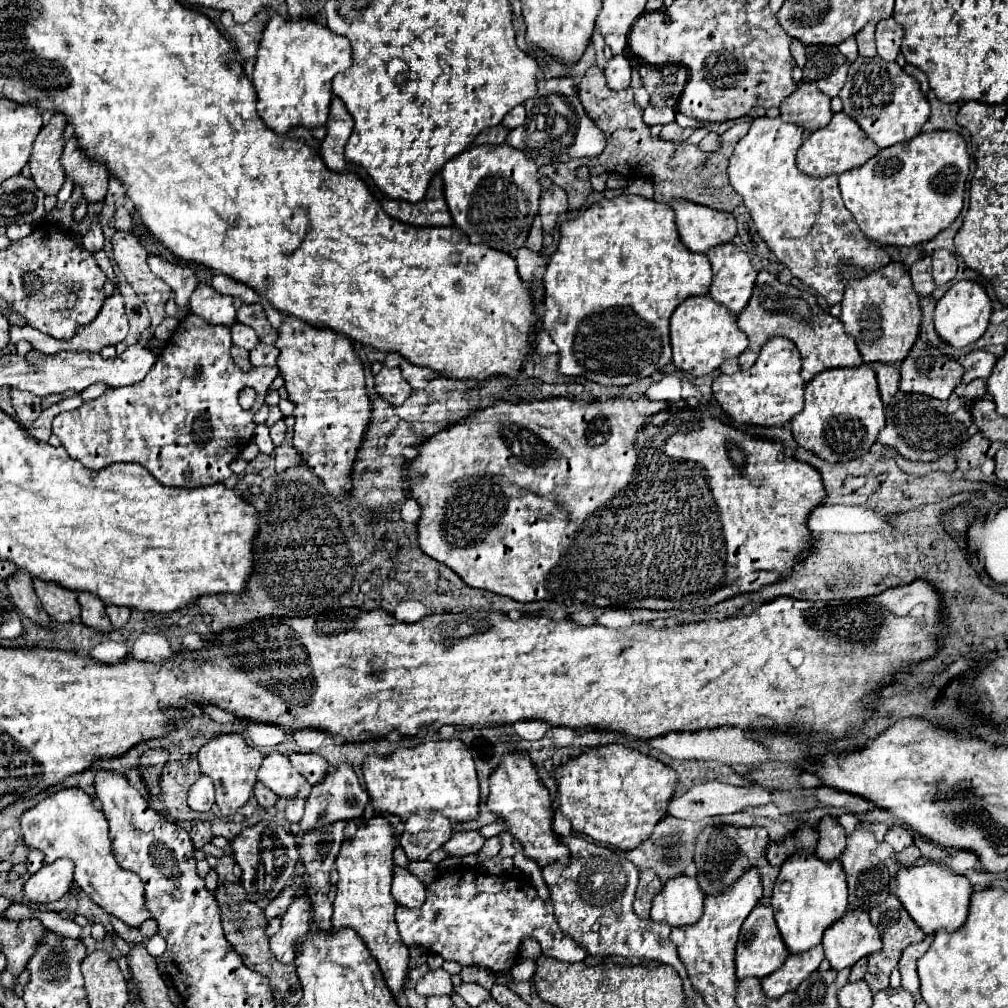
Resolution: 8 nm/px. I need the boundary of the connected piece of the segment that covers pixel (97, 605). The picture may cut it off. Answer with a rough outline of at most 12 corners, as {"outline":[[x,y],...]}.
{"outline":[[77,593],[81,621],[97,631],[111,631],[103,601]]}

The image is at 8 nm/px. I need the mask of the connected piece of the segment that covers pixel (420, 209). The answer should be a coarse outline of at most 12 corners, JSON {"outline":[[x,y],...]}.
{"outline":[[441,175],[433,177],[423,201],[385,197],[385,213],[409,225],[453,223]]}

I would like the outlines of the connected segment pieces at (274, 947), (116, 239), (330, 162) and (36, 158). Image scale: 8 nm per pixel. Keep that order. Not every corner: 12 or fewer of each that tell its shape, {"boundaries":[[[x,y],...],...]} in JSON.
{"boundaries":[[[295,897],[279,933],[269,939],[281,963],[293,963],[295,947],[311,925],[309,899]],[[127,231],[111,237],[113,255],[147,305],[153,327],[171,289],[147,267],[147,251]],[[333,97],[321,155],[335,173],[345,171],[343,149],[353,119]],[[55,113],[33,143],[29,167],[45,195],[65,181],[65,115]]]}

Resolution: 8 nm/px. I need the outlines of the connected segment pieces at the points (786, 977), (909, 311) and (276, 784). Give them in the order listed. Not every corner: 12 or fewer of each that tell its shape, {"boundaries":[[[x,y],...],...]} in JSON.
{"boundaries":[[[823,945],[789,955],[781,969],[763,977],[775,999],[795,991],[823,961]],[[903,265],[855,271],[841,301],[863,363],[901,363],[919,297]],[[269,753],[257,781],[279,797],[295,797],[305,783],[281,753]]]}

